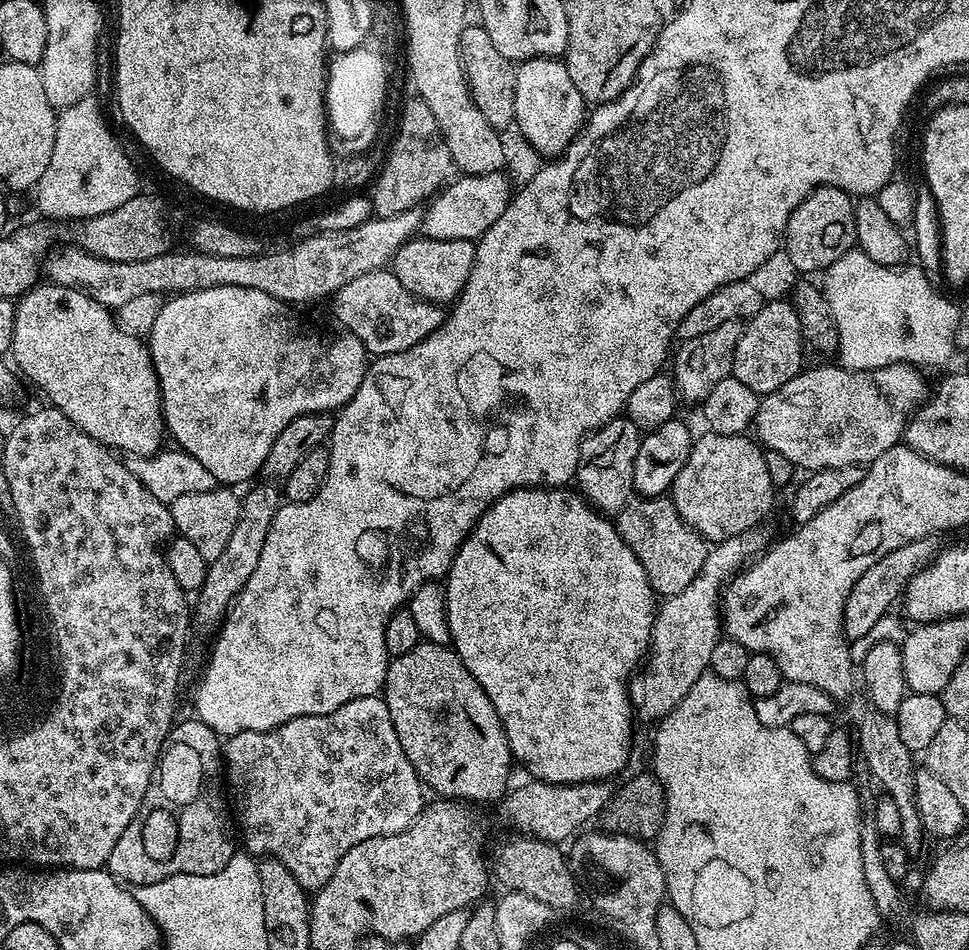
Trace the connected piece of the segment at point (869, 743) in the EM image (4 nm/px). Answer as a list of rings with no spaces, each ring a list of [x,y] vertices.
[[[869,711],[869,716],[864,716],[860,720],[860,736],[858,732],[858,752],[868,763],[868,768],[872,771],[872,776],[880,780],[884,787],[883,791],[894,798],[894,803],[902,817],[902,830],[899,839],[902,841],[909,853],[916,854],[920,848],[920,843],[926,839],[926,831],[923,822],[920,821],[918,802],[915,800],[915,776],[918,764],[912,760],[914,754],[898,735],[898,722],[895,716],[887,716],[881,712]]]

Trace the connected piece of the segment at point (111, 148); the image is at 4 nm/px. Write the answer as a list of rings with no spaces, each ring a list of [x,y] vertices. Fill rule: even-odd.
[[[95,95],[82,98],[82,102],[74,102],[56,117],[54,154],[50,154],[50,166],[46,166],[46,174],[42,174],[34,189],[36,204],[44,215],[41,217],[53,221],[89,220],[130,202],[141,191],[140,176],[115,134],[108,129],[96,99]]]

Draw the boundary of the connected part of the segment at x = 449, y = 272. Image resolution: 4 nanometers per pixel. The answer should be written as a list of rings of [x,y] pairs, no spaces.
[[[421,235],[406,241],[396,251],[390,261],[390,271],[418,299],[448,306],[466,286],[466,278],[470,278],[470,266],[474,266],[475,253],[476,246],[471,240],[439,240]]]

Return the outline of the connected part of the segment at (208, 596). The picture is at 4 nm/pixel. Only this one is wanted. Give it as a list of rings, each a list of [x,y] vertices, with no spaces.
[[[260,482],[257,488],[249,487],[248,493],[243,493],[238,522],[234,522],[234,530],[230,533],[230,539],[226,541],[225,548],[218,558],[214,558],[208,565],[206,582],[202,582],[198,595],[194,600],[194,620],[200,624],[219,625],[224,617],[228,615],[229,608],[236,600],[237,594],[250,582],[250,574],[254,574],[254,569],[258,566],[258,558],[262,558],[262,546],[266,542],[266,534],[270,534],[270,522],[274,522],[274,514],[278,514],[282,503],[282,492],[275,483]]]

